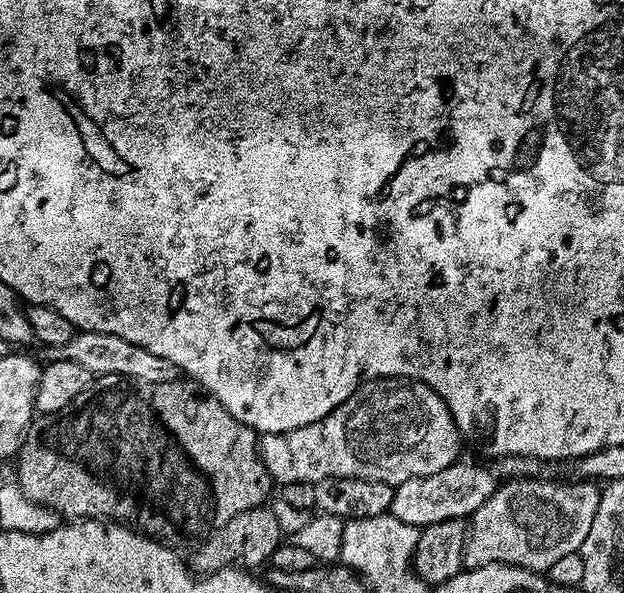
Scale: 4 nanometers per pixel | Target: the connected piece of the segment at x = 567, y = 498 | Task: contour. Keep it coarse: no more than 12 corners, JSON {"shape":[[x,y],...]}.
{"shape":[[508,480],[465,563],[545,573],[592,530],[594,482]]}

